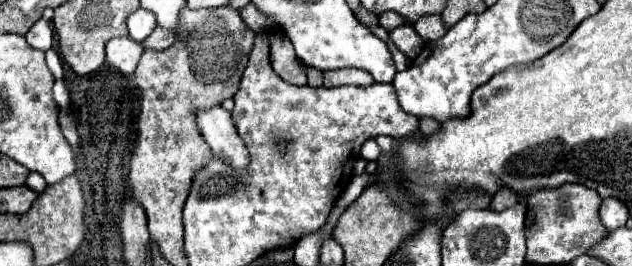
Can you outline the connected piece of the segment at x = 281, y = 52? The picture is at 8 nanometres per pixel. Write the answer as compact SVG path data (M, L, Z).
M274 32L270 36L270 59L280 78L296 86L306 84L306 66L294 56L294 46L282 32Z

